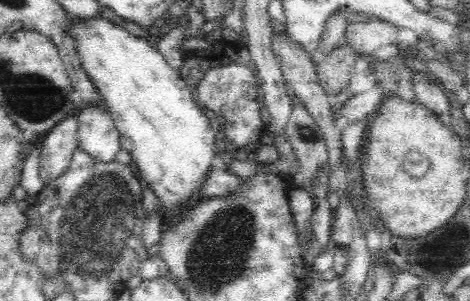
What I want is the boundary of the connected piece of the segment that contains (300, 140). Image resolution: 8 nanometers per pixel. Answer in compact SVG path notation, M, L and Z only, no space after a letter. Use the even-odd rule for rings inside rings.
M303 105L292 106L283 128L283 138L295 152L296 170L292 180L300 189L307 188L320 168L329 162L329 156L323 134Z

